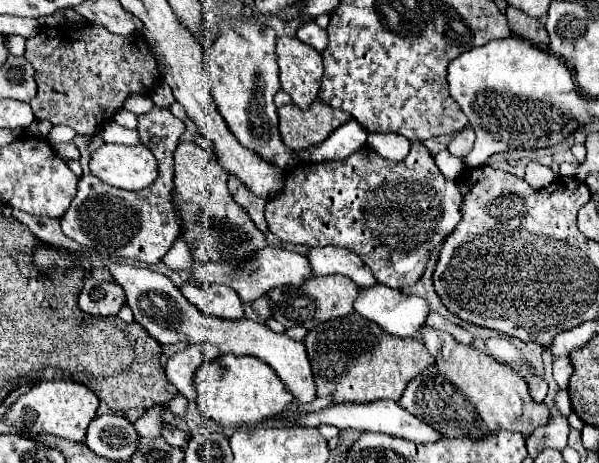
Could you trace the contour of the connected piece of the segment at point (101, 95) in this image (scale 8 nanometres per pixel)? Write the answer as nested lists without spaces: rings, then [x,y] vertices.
[[[87,25],[79,29],[43,27],[35,37],[27,39],[25,57],[31,59],[37,75],[37,97],[31,101],[35,119],[49,119],[53,125],[69,125],[75,133],[93,136],[103,123],[109,123],[115,111],[123,109],[123,103],[135,95],[149,95],[159,81],[159,65],[151,53],[143,35],[113,35],[101,25]]]

